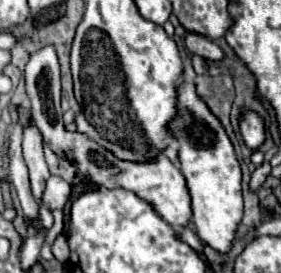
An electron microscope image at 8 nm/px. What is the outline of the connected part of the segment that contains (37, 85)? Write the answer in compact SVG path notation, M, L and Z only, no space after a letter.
M46 45L38 49L36 53L30 55L26 67L24 67L24 79L26 79L26 93L30 99L30 111L36 127L42 133L44 143L58 155L76 165L80 173L90 183L114 189L114 187L124 187L128 191L134 191L142 199L154 205L156 213L164 217L172 227L186 227L190 217L192 217L192 207L190 207L190 193L186 187L186 179L182 171L166 157L160 155L154 161L148 163L130 163L130 161L120 161L116 159L110 151L102 149L96 145L90 137L80 135L80 133L68 133L62 123L62 109L60 109L60 65L58 65L58 55L54 45Z

